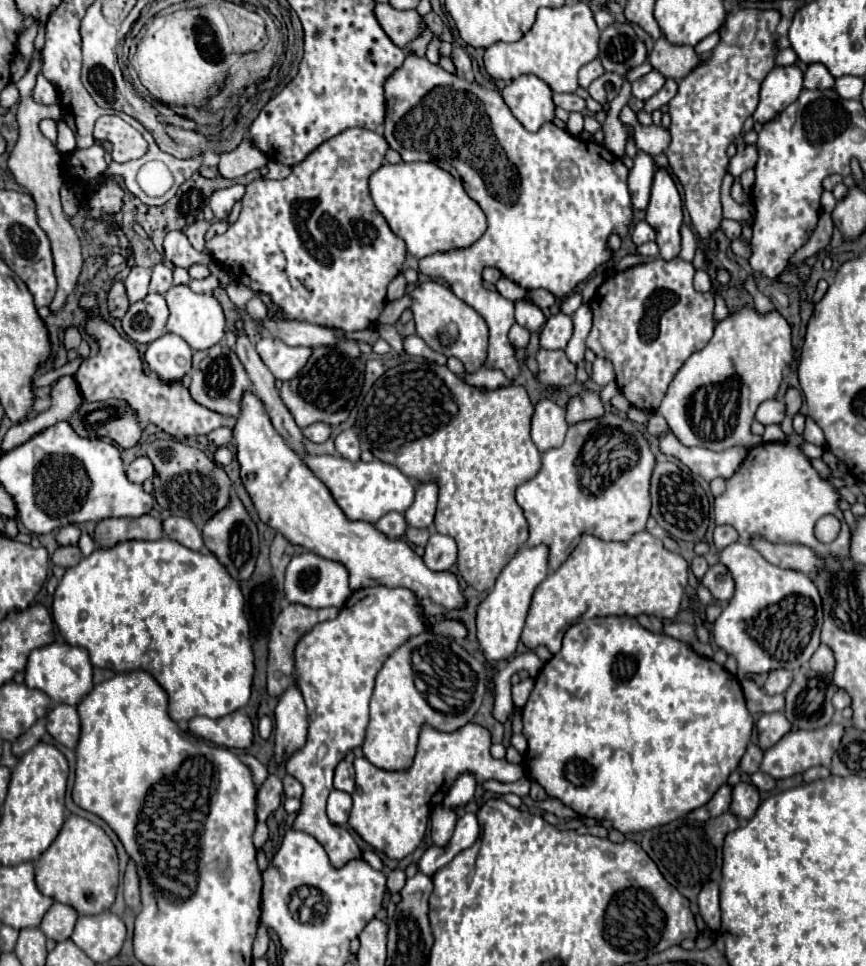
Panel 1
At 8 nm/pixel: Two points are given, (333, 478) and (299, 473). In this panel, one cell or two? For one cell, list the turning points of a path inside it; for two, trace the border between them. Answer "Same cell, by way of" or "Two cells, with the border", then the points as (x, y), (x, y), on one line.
Two cells, with the border (302, 456), (302, 460), (327, 486), (333, 499), (335, 499), (337, 505), (341, 507), (343, 513), (349, 519), (353, 521), (368, 521), (374, 524)

